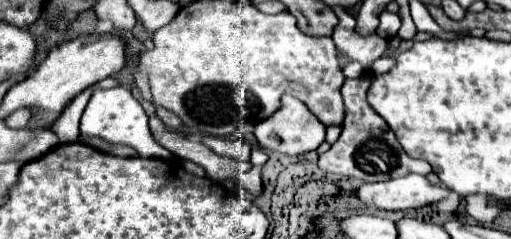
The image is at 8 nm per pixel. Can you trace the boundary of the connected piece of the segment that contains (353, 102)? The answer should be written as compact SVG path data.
M367 75L359 79L345 79L341 87L341 95L347 109L343 131L341 131L341 137L331 145L331 149L319 155L319 167L325 173L355 177L363 181L383 181L383 179L403 177L407 173L419 173L427 177L431 173L431 165L423 159L411 159L407 153L403 153L401 145L397 143L387 123L371 109L371 105L367 105L367 99L365 99L367 87L369 87Z

